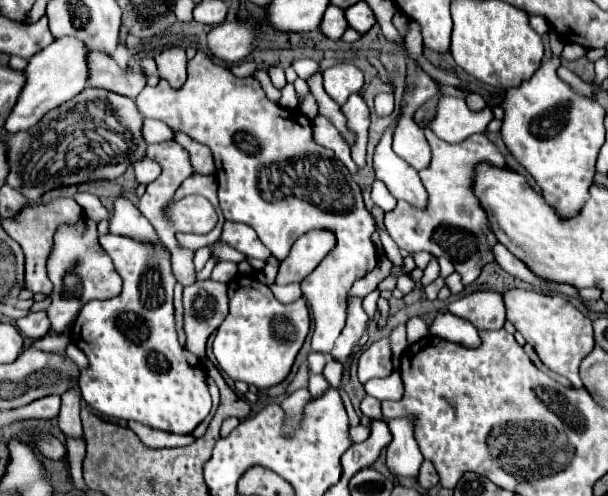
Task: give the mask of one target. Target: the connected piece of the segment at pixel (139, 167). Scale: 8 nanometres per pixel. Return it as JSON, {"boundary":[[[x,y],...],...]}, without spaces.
{"boundary":[[[142,158],[140,162],[134,162],[134,174],[138,184],[150,184],[160,176],[158,162],[150,162],[150,158]]]}

